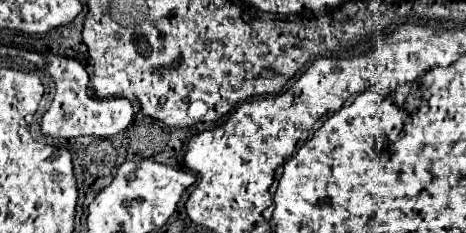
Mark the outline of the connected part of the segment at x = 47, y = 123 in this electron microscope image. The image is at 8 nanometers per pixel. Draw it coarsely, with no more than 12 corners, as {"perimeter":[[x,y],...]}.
{"perimeter":[[66,56],[42,57],[56,95],[46,137],[114,137],[132,121],[124,97],[88,97],[88,73]]}

